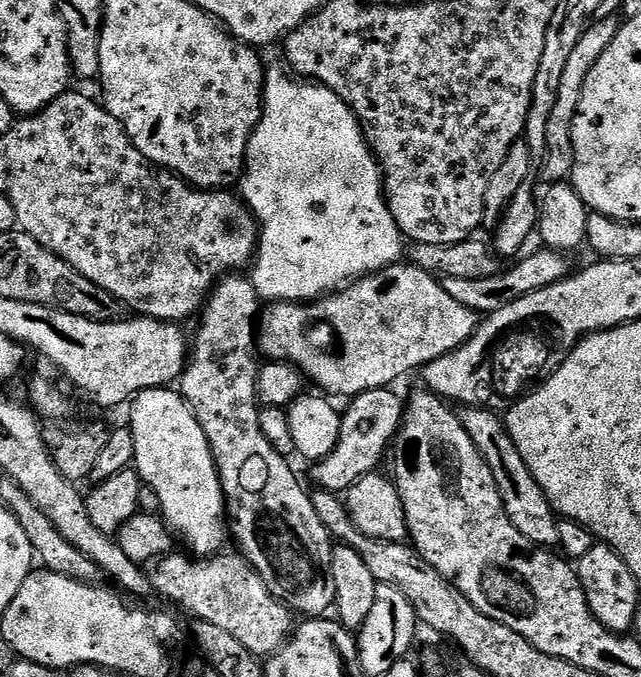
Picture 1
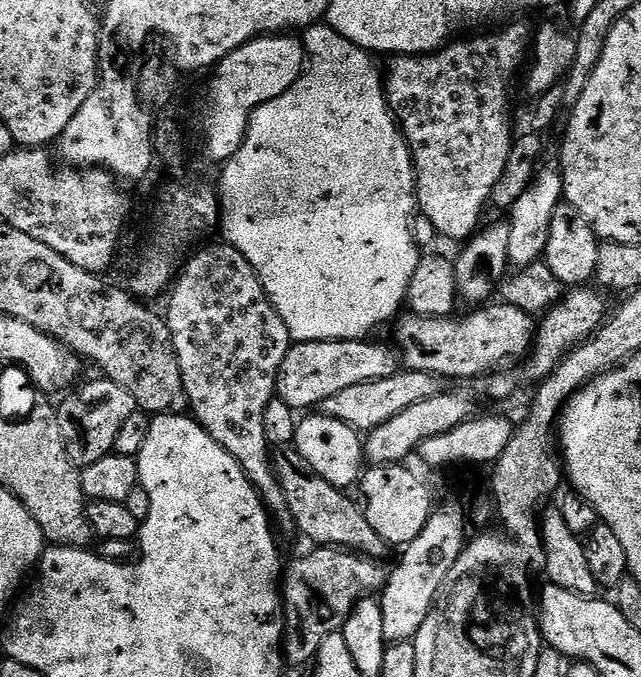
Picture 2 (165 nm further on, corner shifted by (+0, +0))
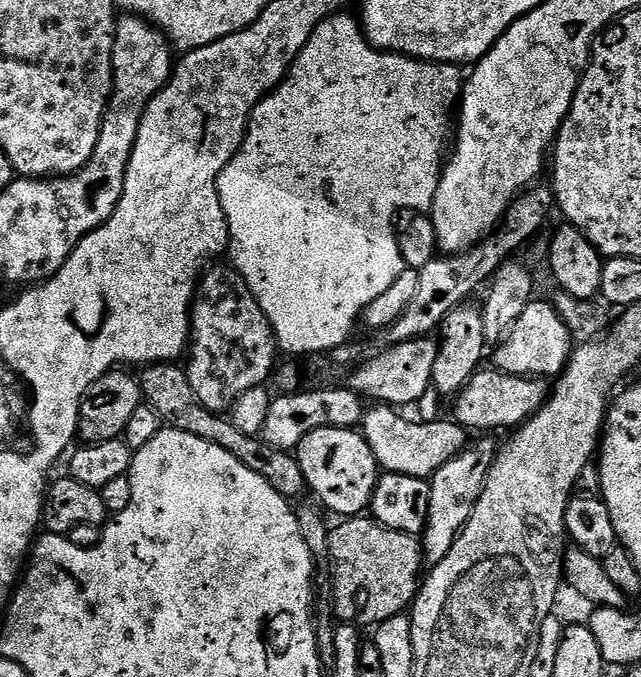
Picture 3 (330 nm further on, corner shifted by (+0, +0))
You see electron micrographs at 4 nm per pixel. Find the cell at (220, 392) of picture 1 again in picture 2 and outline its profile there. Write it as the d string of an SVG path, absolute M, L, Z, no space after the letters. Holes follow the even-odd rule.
M219 243L201 252L193 251L185 259L167 297L166 319L178 358L178 370L182 370L182 386L191 415L203 426L206 434L210 434L210 438L222 446L222 450L226 450L240 463L241 470L260 493L260 499L264 501L264 507L269 513L277 521L280 519L288 522L292 515L286 506L280 483L276 480L276 473L272 471L270 445L266 430L262 427L262 414L266 414L266 406L276 396L278 370L282 366L282 358L286 358L294 341L286 330L286 322L282 322L268 301L254 266L250 266L244 255L231 244Z

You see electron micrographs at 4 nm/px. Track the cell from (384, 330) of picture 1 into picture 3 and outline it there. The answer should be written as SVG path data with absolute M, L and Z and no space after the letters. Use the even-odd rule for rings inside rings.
M533 299L522 310L522 318L514 322L510 334L501 344L495 345L495 367L506 374L515 376L535 376L537 378L556 378L568 367L568 357L572 355L574 341L566 322L557 314L547 299Z

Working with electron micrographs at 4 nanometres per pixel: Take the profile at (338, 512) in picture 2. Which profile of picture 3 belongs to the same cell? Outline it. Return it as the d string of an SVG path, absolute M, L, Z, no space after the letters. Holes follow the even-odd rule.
M179 363L149 364L143 369L143 372L144 400L150 406L154 406L154 410L158 410L165 425L189 432L198 438L206 438L206 442L214 442L222 446L222 450L234 454L234 458L250 466L250 470L260 472L262 478L266 478L266 482L270 482L270 486L274 486L274 490L278 490L284 496L295 498L300 488L305 487L304 476L300 472L300 463L291 451L276 448L273 444L266 444L260 436L244 434L242 430L232 425L227 415L201 404L190 386L187 371Z

